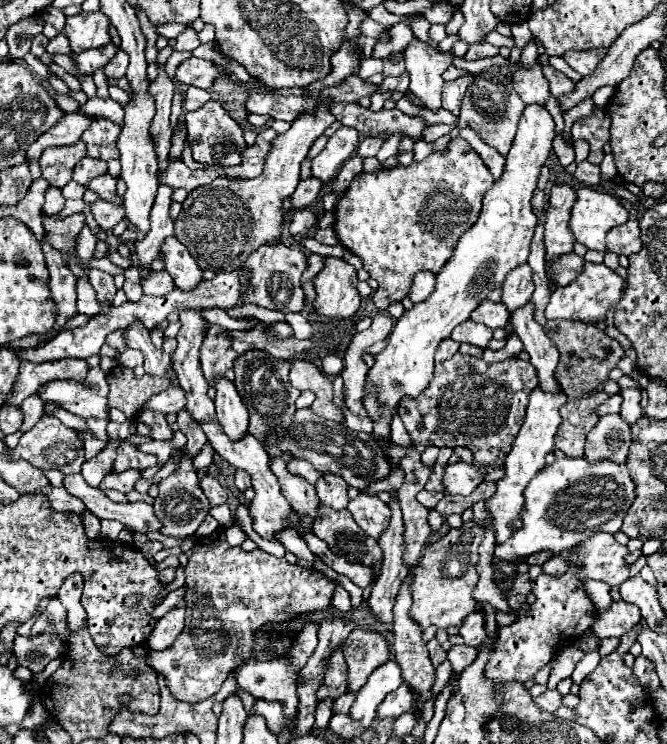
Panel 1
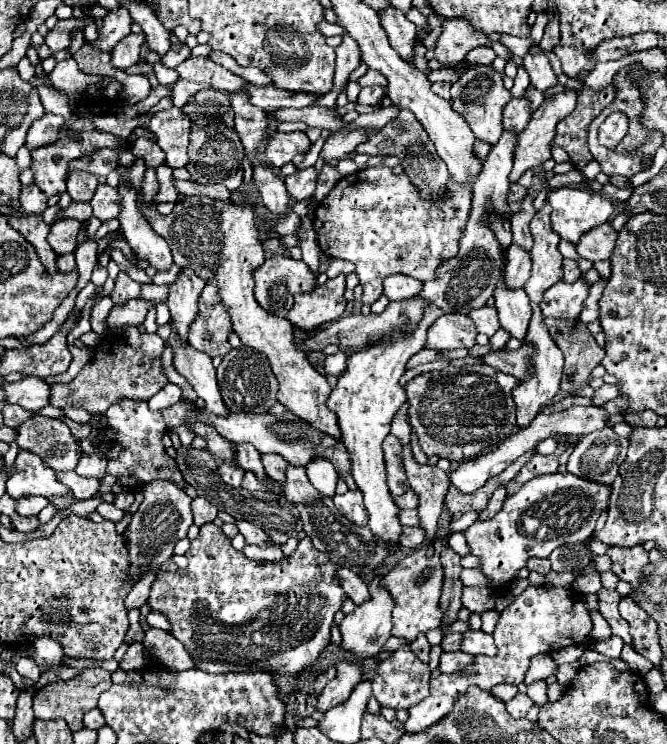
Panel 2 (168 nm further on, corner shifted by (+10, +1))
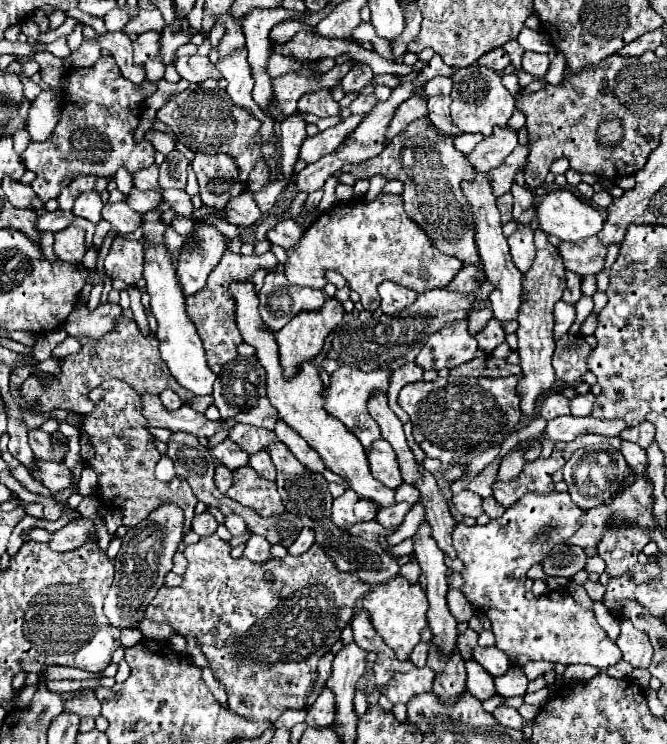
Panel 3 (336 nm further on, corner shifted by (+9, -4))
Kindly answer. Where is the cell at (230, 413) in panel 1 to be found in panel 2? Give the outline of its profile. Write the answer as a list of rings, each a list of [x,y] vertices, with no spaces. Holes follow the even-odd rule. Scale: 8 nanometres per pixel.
[[[172,330],[168,344],[170,344],[172,354],[174,354],[176,372],[182,374],[194,386],[198,396],[206,402],[204,410],[208,410],[212,414],[226,416],[228,408],[224,406],[224,402],[220,398],[212,358],[204,352],[198,352],[192,346],[188,346],[186,342],[180,342],[180,338],[176,338],[176,330]]]

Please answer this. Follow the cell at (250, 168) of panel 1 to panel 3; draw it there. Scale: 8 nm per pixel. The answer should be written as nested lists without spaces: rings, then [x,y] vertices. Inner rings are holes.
[[[351,115],[349,119],[343,119],[341,123],[337,123],[335,127],[329,127],[315,137],[307,137],[299,149],[299,161],[313,163],[313,161],[321,159],[323,155],[333,153],[339,147],[339,143],[343,141],[343,137],[361,123],[361,119],[363,119],[363,115]]]

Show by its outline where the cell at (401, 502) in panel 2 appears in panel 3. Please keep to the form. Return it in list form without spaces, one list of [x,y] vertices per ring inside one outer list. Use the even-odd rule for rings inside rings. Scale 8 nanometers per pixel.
[[[403,483],[401,487],[397,487],[397,489],[395,489],[395,501],[397,501],[397,503],[405,501],[405,503],[413,505],[419,497],[421,497],[421,493],[419,493],[419,489],[417,489],[417,487],[413,487],[413,485]]]

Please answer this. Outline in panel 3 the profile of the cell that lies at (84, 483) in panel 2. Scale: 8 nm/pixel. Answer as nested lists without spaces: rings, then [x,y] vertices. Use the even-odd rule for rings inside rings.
[[[37,461],[37,471],[33,471],[31,475],[33,479],[41,481],[51,493],[71,489],[77,483],[73,471],[65,463],[39,463]]]

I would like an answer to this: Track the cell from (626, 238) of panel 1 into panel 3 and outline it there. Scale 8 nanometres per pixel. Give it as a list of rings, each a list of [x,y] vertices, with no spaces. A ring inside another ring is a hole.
[[[593,235],[581,243],[561,243],[559,253],[563,257],[565,269],[575,271],[577,275],[595,275],[605,265],[607,247],[597,235]]]

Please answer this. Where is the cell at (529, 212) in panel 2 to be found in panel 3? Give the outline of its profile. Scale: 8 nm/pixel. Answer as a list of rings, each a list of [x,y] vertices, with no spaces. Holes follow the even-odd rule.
[[[517,183],[511,187],[513,193],[513,219],[517,221],[529,207],[533,207],[533,193],[527,187],[519,187]]]

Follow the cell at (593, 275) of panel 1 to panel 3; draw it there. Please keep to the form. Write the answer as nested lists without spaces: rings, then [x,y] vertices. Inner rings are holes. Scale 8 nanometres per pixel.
[[[557,301],[553,317],[555,317],[555,331],[553,333],[555,333],[555,339],[559,339],[573,325],[573,321],[575,321],[575,307],[565,303],[565,301]]]

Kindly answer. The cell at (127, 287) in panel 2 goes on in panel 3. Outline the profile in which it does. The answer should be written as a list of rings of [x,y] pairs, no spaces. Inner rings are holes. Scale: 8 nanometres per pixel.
[[[77,303],[77,307],[69,313],[63,327],[71,337],[77,337],[77,339],[87,337],[95,341],[115,331],[119,317],[123,317],[123,309],[119,303],[105,303],[93,311],[87,305]]]

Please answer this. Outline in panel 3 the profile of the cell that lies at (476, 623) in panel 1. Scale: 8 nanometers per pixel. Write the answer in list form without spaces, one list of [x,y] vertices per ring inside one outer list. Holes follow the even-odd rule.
[[[475,647],[473,649],[473,659],[477,663],[481,663],[491,675],[503,675],[507,671],[509,659],[503,651],[499,651],[497,647]]]

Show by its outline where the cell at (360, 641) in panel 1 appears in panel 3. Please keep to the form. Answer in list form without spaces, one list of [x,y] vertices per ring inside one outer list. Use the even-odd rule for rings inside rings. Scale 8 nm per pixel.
[[[323,689],[313,705],[307,707],[307,725],[331,725],[335,721],[335,695],[331,689]]]

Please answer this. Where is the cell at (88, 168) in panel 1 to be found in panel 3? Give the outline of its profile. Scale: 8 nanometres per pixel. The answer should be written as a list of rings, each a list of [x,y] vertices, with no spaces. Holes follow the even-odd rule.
[[[85,191],[75,199],[73,213],[77,217],[85,217],[85,219],[97,223],[101,219],[101,207],[103,207],[103,201],[101,201],[99,193],[97,191]]]

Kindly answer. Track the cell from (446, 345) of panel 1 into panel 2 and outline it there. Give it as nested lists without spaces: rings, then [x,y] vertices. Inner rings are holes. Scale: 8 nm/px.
[[[424,348],[424,350],[420,350],[418,354],[414,354],[414,356],[408,360],[408,368],[414,368],[414,366],[426,364],[426,362],[434,362],[436,358],[438,358],[438,352],[436,352],[436,350]]]

